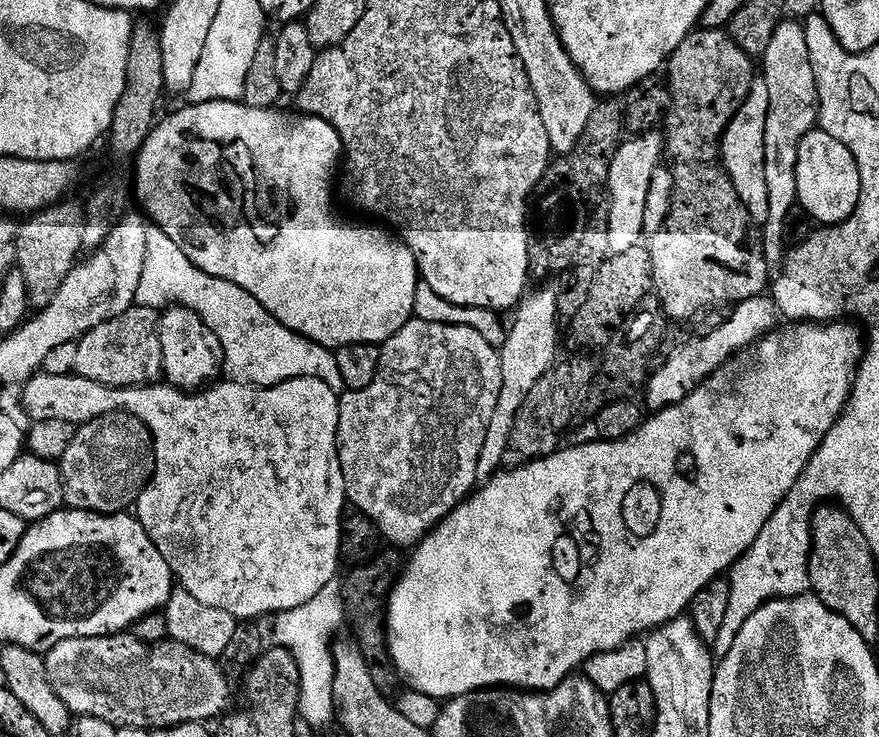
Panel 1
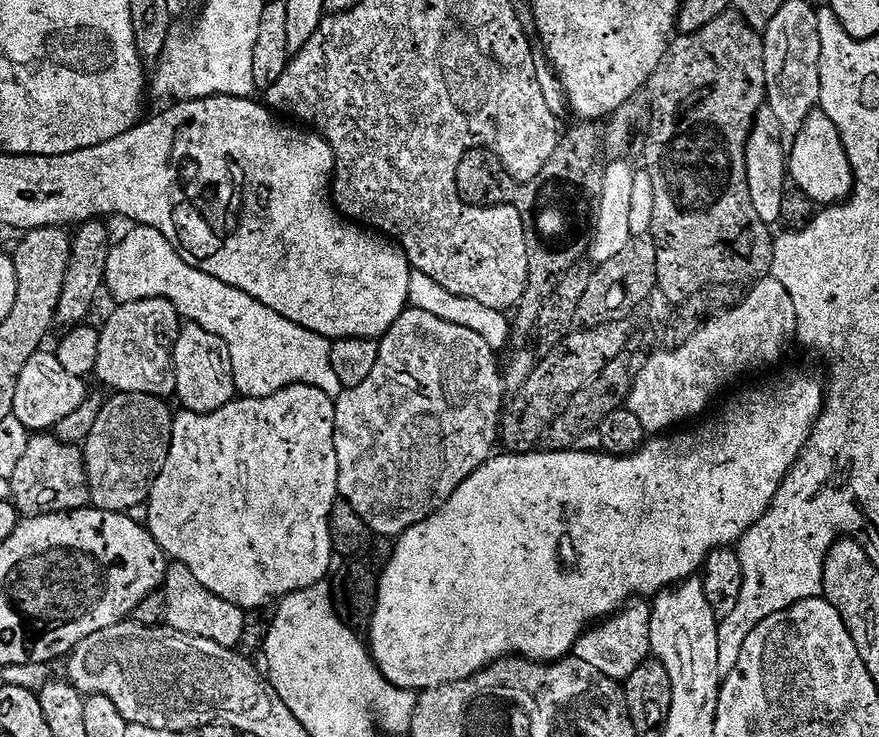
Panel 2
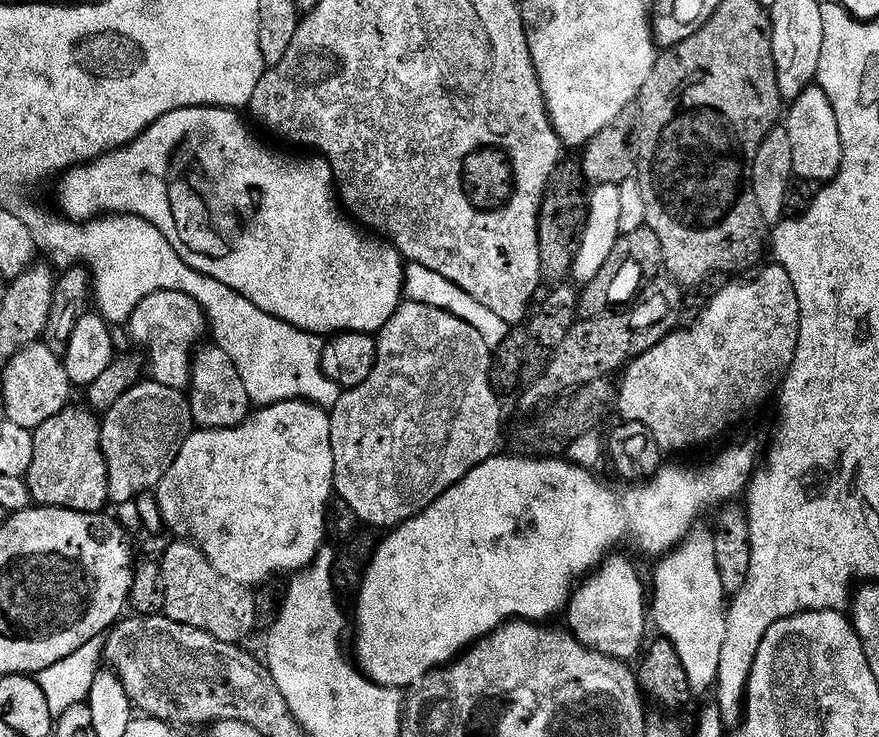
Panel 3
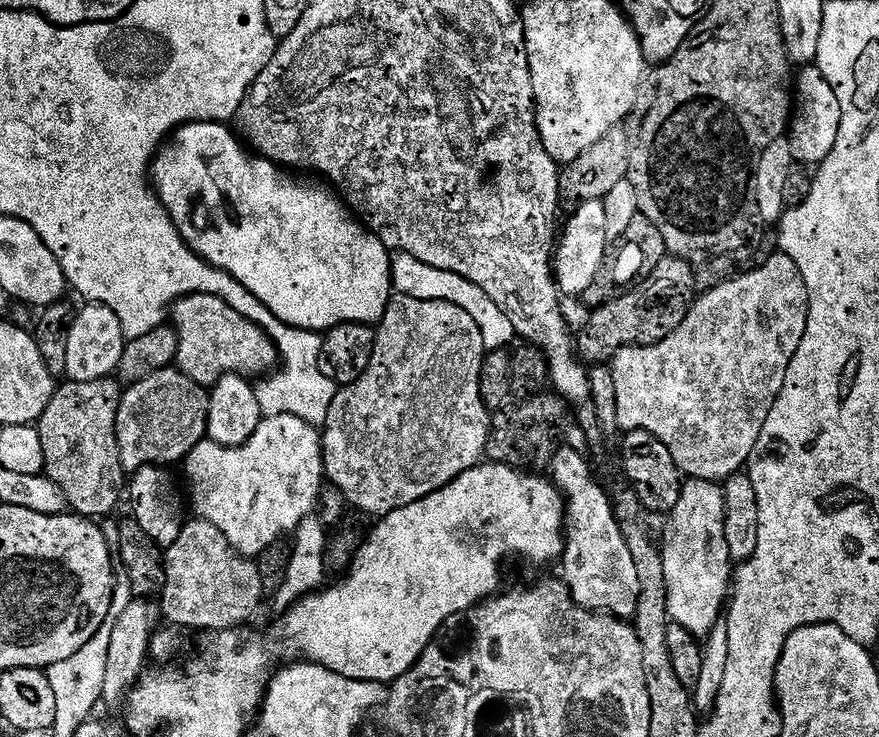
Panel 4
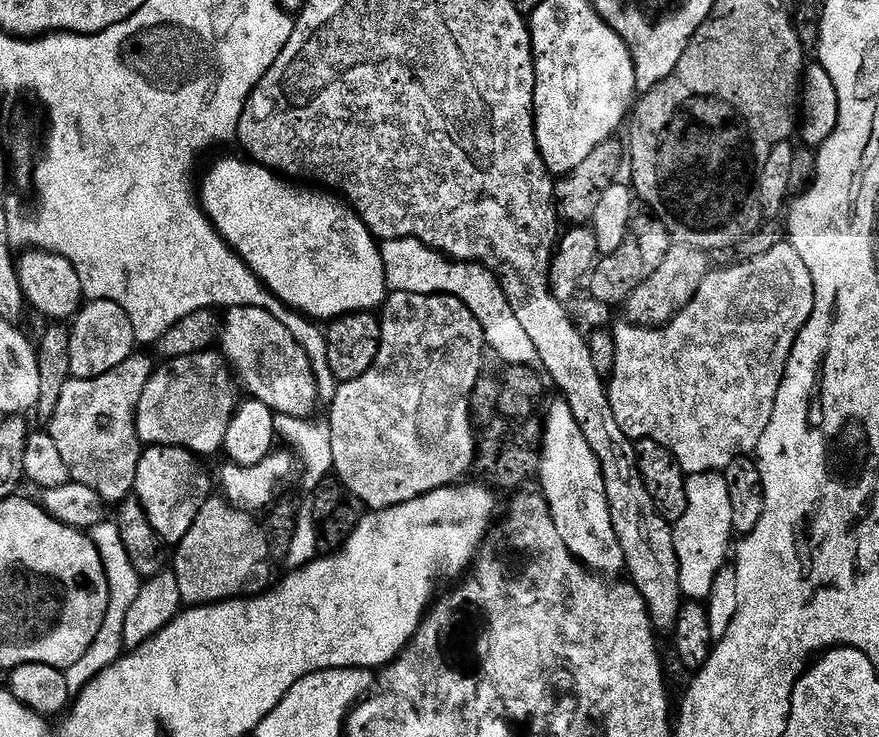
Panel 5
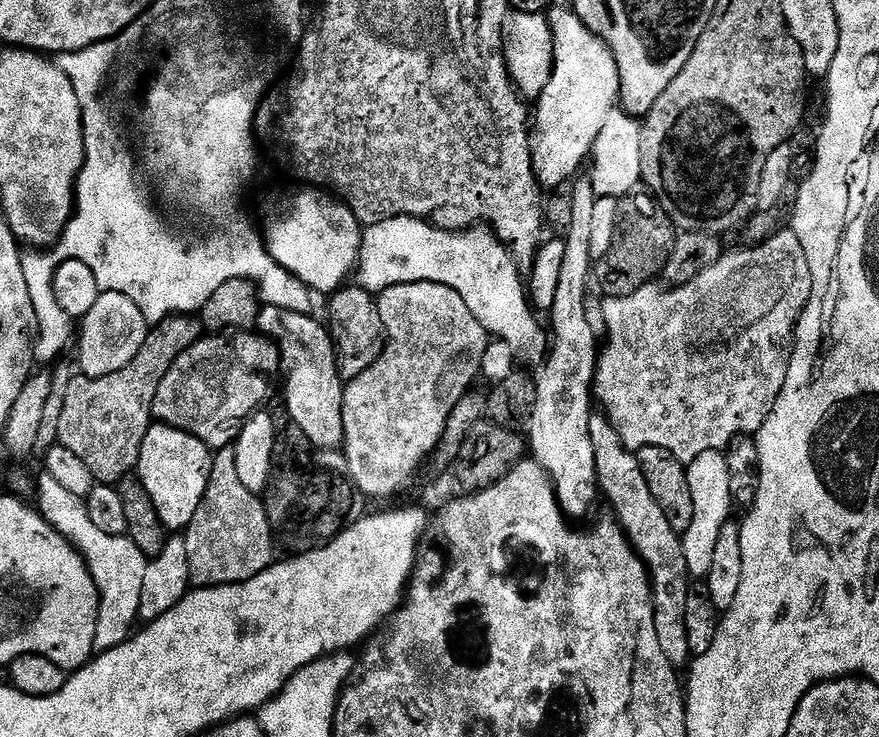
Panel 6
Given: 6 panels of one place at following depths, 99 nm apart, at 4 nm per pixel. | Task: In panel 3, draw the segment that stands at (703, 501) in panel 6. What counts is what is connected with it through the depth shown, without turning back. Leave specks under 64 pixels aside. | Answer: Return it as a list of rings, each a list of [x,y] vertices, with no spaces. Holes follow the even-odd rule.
[[[697,526],[659,561],[656,577],[650,580],[650,620],[659,635],[674,646],[682,658],[688,687],[693,693],[711,693],[716,686],[718,666],[722,662],[722,642],[726,642],[726,597],[718,575],[718,557],[714,554],[711,527]]]

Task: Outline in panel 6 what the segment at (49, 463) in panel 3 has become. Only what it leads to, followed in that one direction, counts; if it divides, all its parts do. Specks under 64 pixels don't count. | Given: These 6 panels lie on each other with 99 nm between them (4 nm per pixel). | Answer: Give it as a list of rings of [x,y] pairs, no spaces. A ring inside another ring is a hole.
[[[188,314],[171,316],[149,331],[146,342],[142,342],[142,350],[138,350],[130,366],[122,366],[122,370],[102,378],[73,375],[59,419],[58,444],[86,462],[86,470],[90,470],[93,481],[116,486],[136,472],[142,438],[146,438],[154,423],[154,394],[158,394],[158,386],[162,386],[162,378],[166,378],[170,366],[174,366],[178,354],[194,346],[201,336],[199,319]]]

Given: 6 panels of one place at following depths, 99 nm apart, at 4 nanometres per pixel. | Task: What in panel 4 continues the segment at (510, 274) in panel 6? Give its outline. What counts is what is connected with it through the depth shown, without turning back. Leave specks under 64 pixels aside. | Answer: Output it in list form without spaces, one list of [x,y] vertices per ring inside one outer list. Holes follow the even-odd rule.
[[[405,252],[395,253],[391,257],[391,261],[392,287],[399,295],[450,302],[454,306],[459,306],[461,310],[466,310],[466,314],[470,314],[470,318],[474,318],[474,322],[478,322],[478,330],[482,330],[482,342],[488,352],[507,349],[508,343],[517,339],[510,318],[506,318],[506,314],[502,310],[498,310],[498,306],[492,301],[490,294],[486,294],[486,290],[474,286],[474,282],[453,272],[438,270],[434,266],[426,266],[426,262],[418,262],[418,258]]]

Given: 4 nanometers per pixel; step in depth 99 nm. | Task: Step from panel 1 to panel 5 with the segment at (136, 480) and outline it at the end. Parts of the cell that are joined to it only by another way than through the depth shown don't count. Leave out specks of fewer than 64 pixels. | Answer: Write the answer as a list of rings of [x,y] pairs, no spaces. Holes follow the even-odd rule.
[[[219,351],[195,352],[157,367],[136,407],[136,429],[141,445],[174,446],[194,452],[201,458],[219,453],[226,430],[238,407],[232,389],[234,376]]]

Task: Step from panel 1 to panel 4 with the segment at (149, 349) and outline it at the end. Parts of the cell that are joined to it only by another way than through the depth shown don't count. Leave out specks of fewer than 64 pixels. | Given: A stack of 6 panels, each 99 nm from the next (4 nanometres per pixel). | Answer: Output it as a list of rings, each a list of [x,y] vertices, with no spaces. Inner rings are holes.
[[[201,292],[182,296],[170,309],[170,324],[178,334],[175,367],[194,382],[211,386],[223,375],[260,378],[277,367],[276,343],[263,328],[238,314],[238,310],[222,302],[222,298]]]

